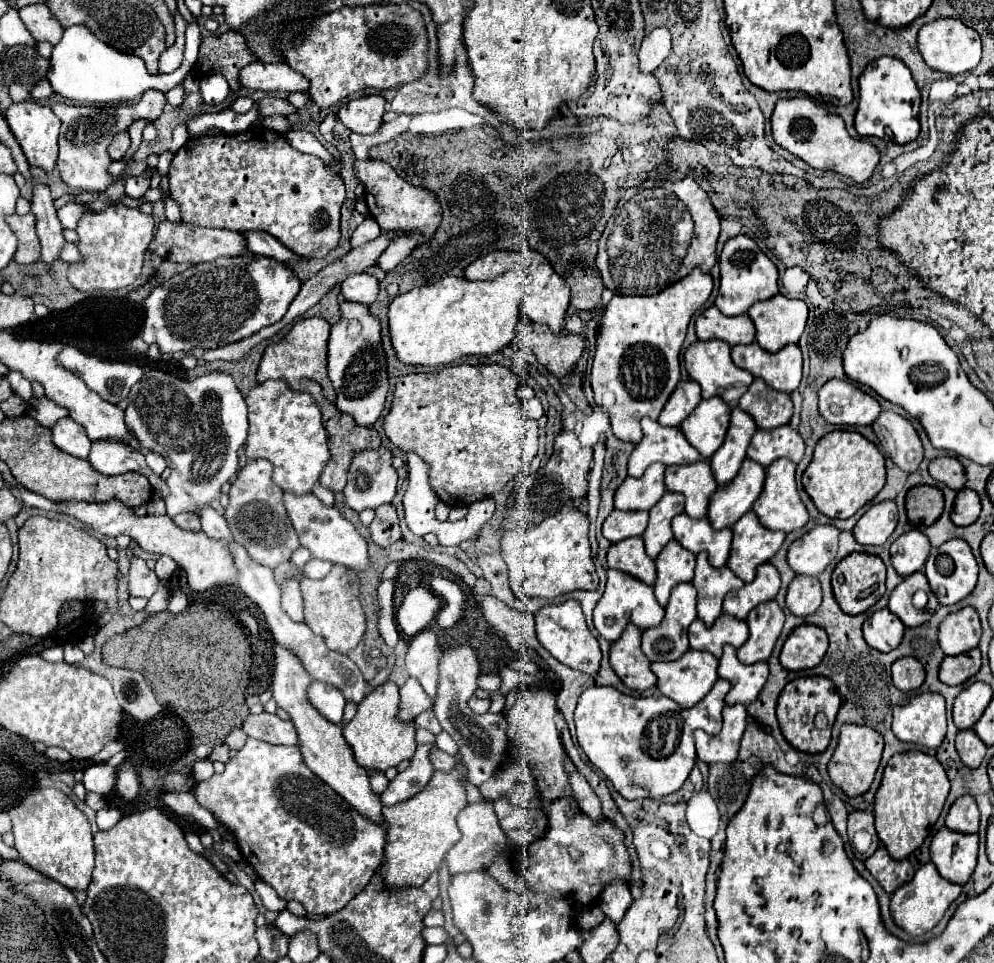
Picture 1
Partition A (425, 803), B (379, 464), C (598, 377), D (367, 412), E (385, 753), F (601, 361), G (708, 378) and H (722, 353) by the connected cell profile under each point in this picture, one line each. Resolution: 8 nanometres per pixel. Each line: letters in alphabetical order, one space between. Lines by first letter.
A
B
C F
D
E
G H

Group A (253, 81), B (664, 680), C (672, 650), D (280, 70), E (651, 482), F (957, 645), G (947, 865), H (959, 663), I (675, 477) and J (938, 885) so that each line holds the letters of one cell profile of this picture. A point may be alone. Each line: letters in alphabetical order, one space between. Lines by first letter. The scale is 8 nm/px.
A D
B
C
E
F
G
H
I
J

